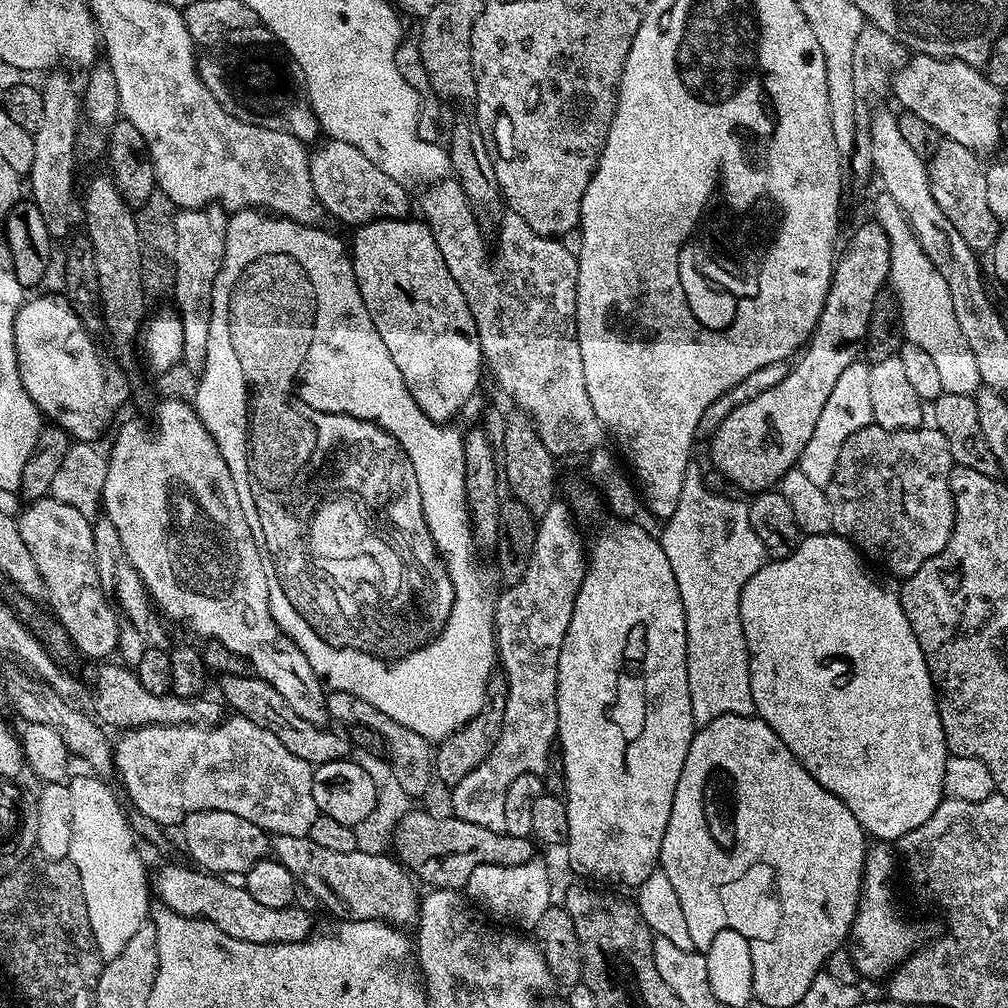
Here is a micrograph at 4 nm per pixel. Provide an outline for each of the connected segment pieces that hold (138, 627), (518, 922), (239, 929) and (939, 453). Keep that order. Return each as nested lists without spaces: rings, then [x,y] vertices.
[[[107,518],[97,519],[92,524],[92,533],[94,534],[94,558],[102,594],[106,598],[108,607],[114,610],[118,622],[116,652],[125,665],[135,666],[138,662],[142,662],[142,654],[146,654],[150,646],[151,640],[148,639],[152,636],[154,608],[138,570],[134,570],[134,562],[130,562],[130,557],[126,555],[126,546],[122,546],[122,538],[118,530],[114,530],[114,522],[110,522]]]
[[[540,858],[522,862],[518,866],[483,864],[474,870],[474,874],[470,874],[466,885],[466,896],[477,909],[485,908],[489,912],[487,915],[493,921],[501,920],[496,922],[516,930],[524,930],[520,928],[532,930],[535,929],[538,918],[542,918],[542,914],[546,914],[546,910],[553,903],[552,876]]]
[[[168,864],[154,874],[154,888],[160,891],[165,905],[173,912],[181,912],[184,916],[196,916],[199,920],[208,920],[230,938],[238,938],[242,942],[255,944],[289,944],[303,942],[313,935],[312,916],[301,906],[291,908],[275,908],[262,906],[239,883],[231,884],[231,879],[195,867],[183,868],[180,864]]]
[[[875,422],[866,425],[862,430],[850,434],[850,438],[846,438],[846,443],[842,445],[842,450],[838,453],[838,466],[834,466],[834,478],[830,478],[826,489],[832,515],[832,532],[849,540],[869,561],[877,560],[878,563],[885,564],[894,575],[900,576],[899,578],[912,576],[914,570],[922,566],[922,562],[934,558],[934,554],[938,554],[942,546],[946,546],[946,542],[950,540],[950,534],[956,521],[956,502],[948,485],[948,475],[952,473],[953,467],[954,461],[946,446],[946,438],[934,426],[886,430]]]

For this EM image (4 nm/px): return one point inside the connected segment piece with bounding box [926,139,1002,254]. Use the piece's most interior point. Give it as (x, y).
(956, 177)

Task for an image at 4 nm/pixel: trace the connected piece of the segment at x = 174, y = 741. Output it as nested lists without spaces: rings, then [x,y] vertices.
[[[235,714],[229,715],[220,721],[219,724],[211,726],[201,726],[199,724],[175,724],[166,726],[165,724],[145,724],[143,728],[133,728],[125,731],[120,741],[114,744],[114,772],[124,783],[124,792],[132,799],[132,808],[140,812],[146,818],[150,818],[155,824],[169,826],[168,824],[179,825],[189,812],[201,812],[202,810],[226,810],[226,814],[238,814],[238,818],[246,818],[246,822],[254,822],[254,826],[263,828],[265,832],[273,837],[278,835],[298,835],[307,836],[310,826],[314,826],[316,817],[316,803],[314,802],[314,790],[312,789],[313,765],[307,764],[298,754],[290,754],[282,742],[270,730],[262,730],[262,726],[254,726],[244,716]]]

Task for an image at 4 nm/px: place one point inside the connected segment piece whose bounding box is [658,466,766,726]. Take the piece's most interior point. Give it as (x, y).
(711, 547)

